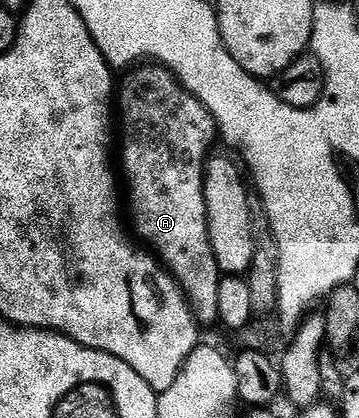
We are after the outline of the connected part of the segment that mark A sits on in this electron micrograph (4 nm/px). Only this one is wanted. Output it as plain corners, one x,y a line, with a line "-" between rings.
155,62
133,67
125,76
128,77
118,84
118,128
124,131
124,172
129,180
128,200
132,203
135,235
145,240
143,243
155,253
159,263
180,285
197,325
215,325
220,319
218,286
222,273
210,246
204,197
204,165
213,151
212,143
218,140
216,120
210,110
206,110
198,98
186,91
168,69

